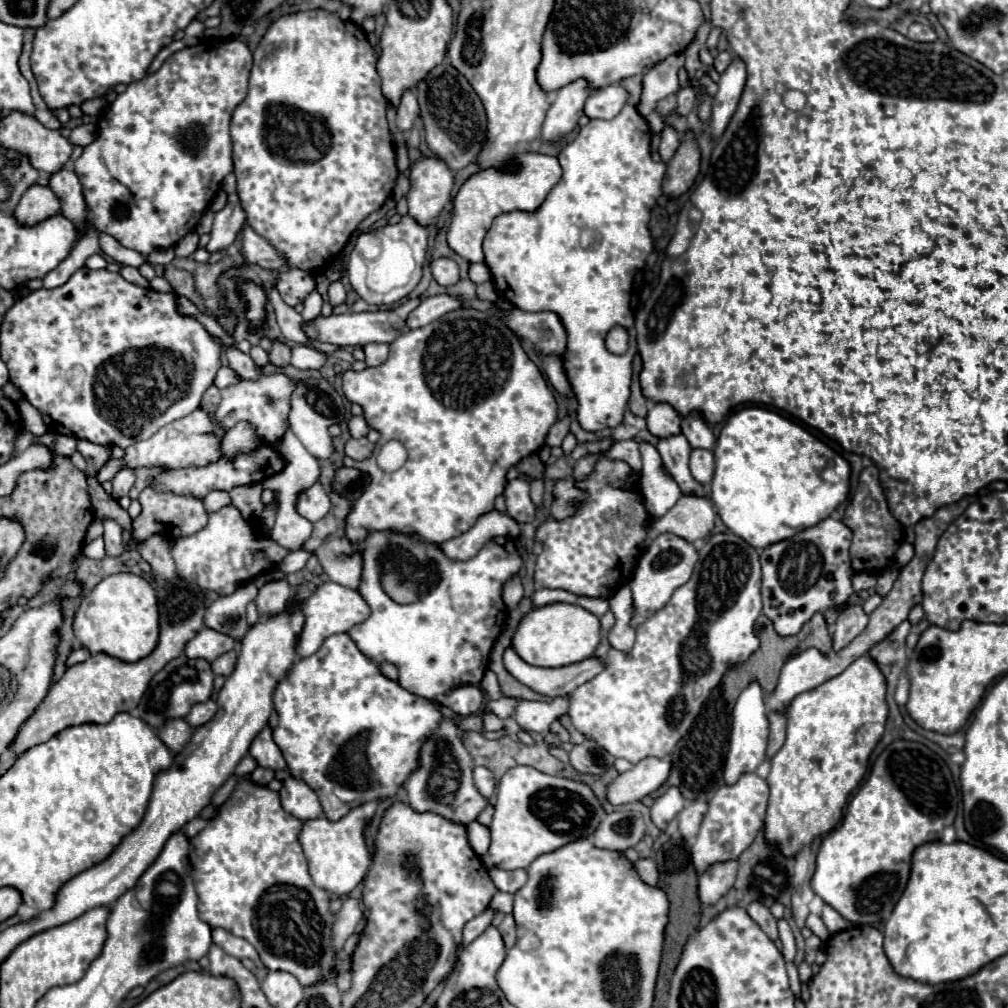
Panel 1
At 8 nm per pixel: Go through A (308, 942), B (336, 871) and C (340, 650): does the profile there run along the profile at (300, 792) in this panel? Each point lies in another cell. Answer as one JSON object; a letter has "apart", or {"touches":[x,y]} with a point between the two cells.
{"A":{"touches":[285,810]},"B":{"touches":[313,818]},"C":{"touches":[304,782]}}

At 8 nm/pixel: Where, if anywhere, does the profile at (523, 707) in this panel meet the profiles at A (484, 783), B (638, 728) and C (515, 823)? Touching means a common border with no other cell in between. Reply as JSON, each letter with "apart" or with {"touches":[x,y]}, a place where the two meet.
{"A":"apart","B":{"touches":[568,704]},"C":"apart"}

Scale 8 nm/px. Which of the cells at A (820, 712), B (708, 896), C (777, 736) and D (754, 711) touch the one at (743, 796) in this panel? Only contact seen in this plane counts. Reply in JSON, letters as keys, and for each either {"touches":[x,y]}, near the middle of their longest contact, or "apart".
{"A":{"touches":[767,800]},"B":{"touches":[717,862]},"C":"apart","D":{"touches":[739,776]}}

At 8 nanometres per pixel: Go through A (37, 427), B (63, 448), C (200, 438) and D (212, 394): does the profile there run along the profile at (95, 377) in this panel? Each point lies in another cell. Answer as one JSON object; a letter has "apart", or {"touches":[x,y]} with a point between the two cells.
{"A":{"touches":[38,412]},"B":{"touches":[66,434]},"C":{"touches":[160,428]},"D":{"touches":[203,394]}}

